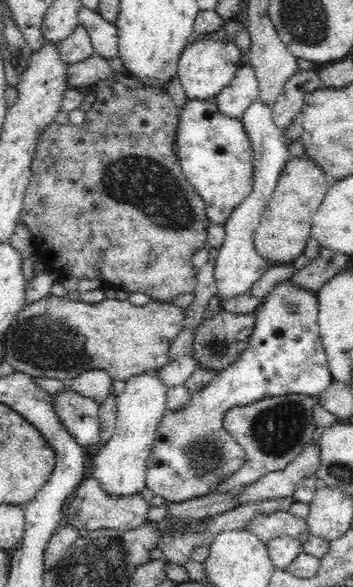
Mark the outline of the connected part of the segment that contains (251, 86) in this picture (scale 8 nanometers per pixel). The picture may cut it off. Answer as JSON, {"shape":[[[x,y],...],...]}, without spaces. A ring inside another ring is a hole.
{"shape":[[[251,61],[243,62],[231,80],[215,98],[219,111],[231,118],[241,119],[245,110],[257,100],[259,94],[258,77]]]}

